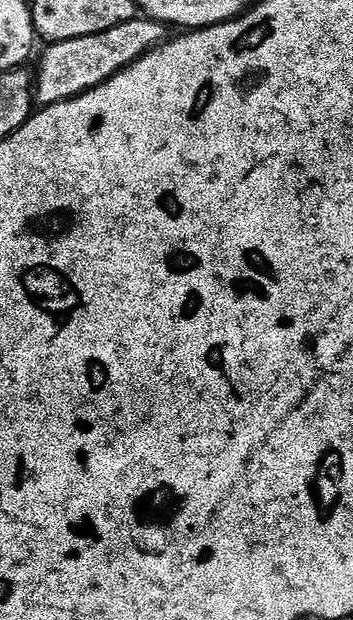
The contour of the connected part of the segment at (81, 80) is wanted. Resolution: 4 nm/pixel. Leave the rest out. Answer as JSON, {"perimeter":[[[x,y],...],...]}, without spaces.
{"perimeter":[[[137,18],[114,26],[105,32],[90,34],[86,38],[74,38],[73,40],[57,40],[49,43],[44,52],[44,57],[40,60],[40,69],[34,72],[34,100],[37,105],[47,106],[57,104],[63,100],[72,100],[75,96],[89,92],[92,88],[97,88],[99,84],[105,84],[111,76],[116,76],[124,68],[128,68],[138,59],[144,56],[150,49],[157,44],[163,44],[166,39],[165,25],[158,23],[157,20],[147,18]]]}

